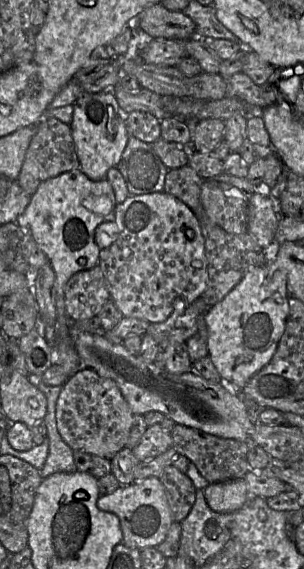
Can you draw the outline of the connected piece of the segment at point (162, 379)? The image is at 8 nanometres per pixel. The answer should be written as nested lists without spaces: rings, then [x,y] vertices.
[[[72,326],[72,337],[83,367],[93,369],[102,377],[112,379],[119,387],[134,415],[159,411],[176,424],[185,425],[222,438],[249,442],[256,422],[238,390],[228,390],[221,382],[209,381],[192,371],[171,374],[154,363],[146,363],[140,355],[131,354],[123,343],[113,343],[104,335],[91,334]]]

